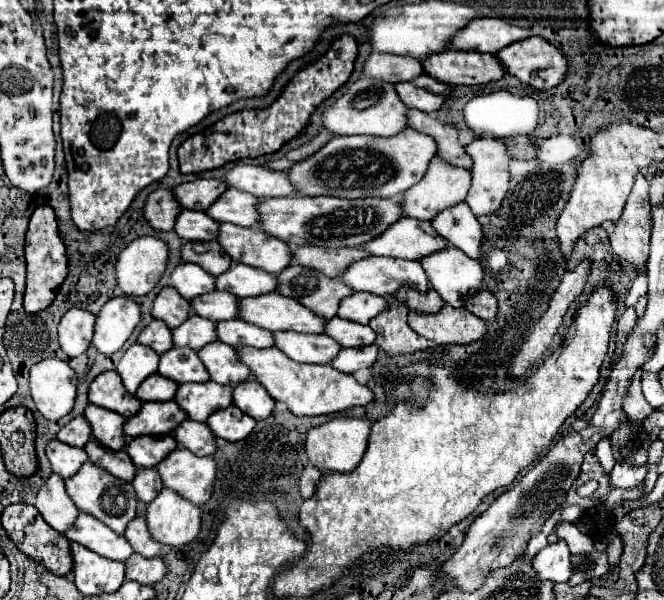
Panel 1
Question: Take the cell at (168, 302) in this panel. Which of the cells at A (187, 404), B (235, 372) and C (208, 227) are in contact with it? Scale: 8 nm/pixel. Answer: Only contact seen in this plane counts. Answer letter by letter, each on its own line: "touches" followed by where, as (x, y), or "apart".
A: apart
B: apart
C: apart

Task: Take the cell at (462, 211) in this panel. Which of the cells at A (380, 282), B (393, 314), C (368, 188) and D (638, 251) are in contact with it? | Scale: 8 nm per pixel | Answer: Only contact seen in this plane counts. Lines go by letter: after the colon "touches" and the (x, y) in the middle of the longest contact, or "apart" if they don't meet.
A: apart
B: apart
C: apart
D: apart

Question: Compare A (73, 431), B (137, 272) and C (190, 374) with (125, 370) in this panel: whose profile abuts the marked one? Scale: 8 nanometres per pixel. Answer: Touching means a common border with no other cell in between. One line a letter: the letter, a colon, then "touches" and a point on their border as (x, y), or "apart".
A: apart
B: apart
C: touches (158, 364)

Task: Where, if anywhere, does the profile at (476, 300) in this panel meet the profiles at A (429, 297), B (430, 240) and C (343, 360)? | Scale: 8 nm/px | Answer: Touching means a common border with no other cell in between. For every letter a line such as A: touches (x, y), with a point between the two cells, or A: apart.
A: apart
B: apart
C: apart

